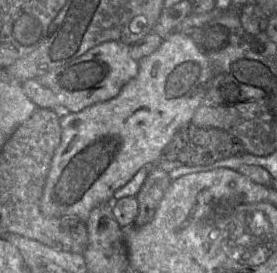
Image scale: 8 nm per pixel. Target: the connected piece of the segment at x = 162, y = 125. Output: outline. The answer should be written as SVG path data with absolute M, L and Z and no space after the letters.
M176 31L171 32L163 39L161 45L154 52L143 57L138 62L139 69L137 75L123 86L115 98L91 105L80 112L62 112L60 114L61 140L52 158L41 200L41 210L45 215L49 217L78 216L79 219L86 223L91 211L101 204L112 204L114 193L126 185L142 167L153 166L164 147L172 140L174 134L182 126L190 123L194 112L205 95L207 84L212 77L208 61L200 52L190 35Z

